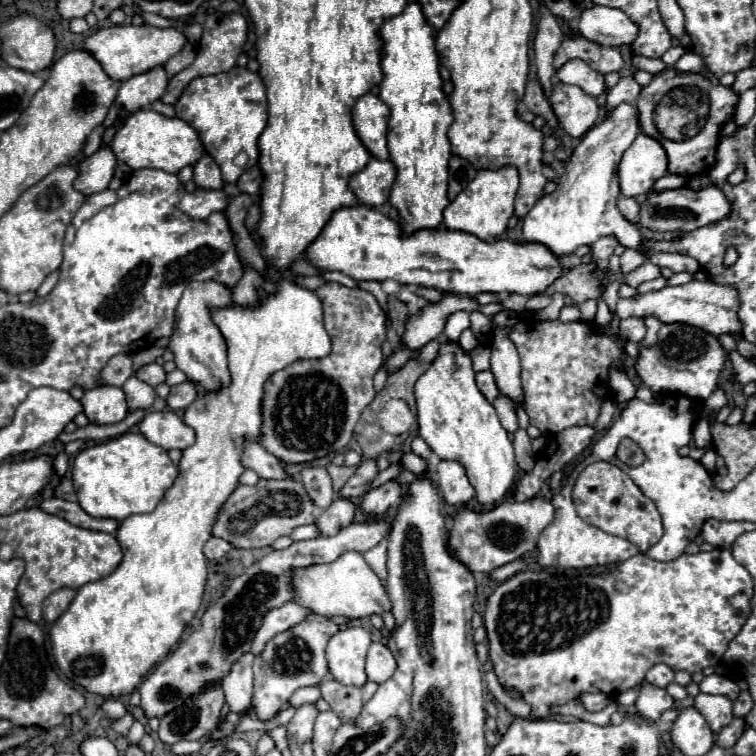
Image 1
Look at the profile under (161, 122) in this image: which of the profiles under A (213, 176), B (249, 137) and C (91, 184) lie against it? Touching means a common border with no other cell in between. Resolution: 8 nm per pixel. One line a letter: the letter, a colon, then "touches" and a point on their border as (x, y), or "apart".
A: touches (199, 159)
B: touches (194, 129)
C: touches (113, 152)

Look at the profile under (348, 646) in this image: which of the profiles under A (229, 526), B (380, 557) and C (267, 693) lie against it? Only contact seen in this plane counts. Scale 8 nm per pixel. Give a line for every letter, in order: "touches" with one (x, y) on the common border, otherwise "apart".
A: apart
B: apart
C: touches (325, 652)

